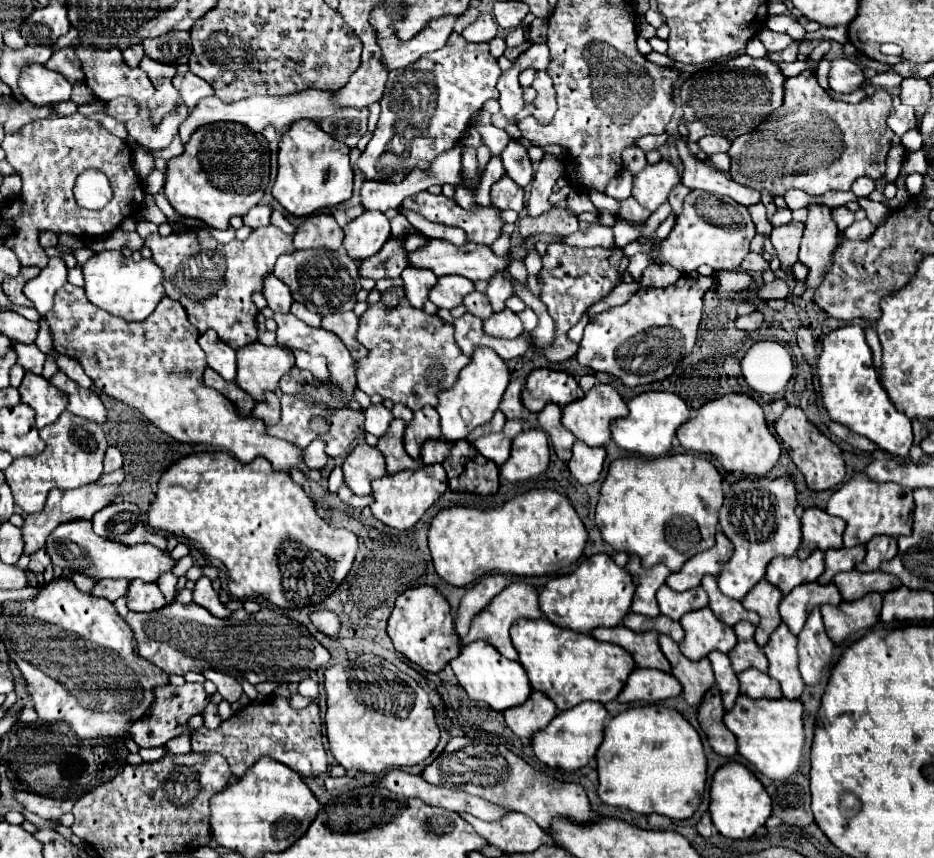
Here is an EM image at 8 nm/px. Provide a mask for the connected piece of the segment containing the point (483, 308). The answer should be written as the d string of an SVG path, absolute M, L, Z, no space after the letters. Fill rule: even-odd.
M472 292L468 298L464 298L464 306L474 316L480 316L482 314L480 316L482 320L486 320L488 314L492 314L492 306L488 302L488 296L482 294L482 292Z

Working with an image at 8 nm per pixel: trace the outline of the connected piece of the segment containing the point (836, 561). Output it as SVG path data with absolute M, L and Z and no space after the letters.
M864 545L854 546L854 548L840 548L840 550L828 550L828 552L824 552L824 556L826 556L826 570L824 570L824 574L818 578L818 584L826 586L826 584L832 582L834 574L856 568L856 564L864 560L865 554L866 548Z

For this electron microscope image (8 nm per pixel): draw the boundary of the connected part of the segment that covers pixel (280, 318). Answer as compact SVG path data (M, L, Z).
M274 314L274 320L278 322L278 344L280 346L288 346L288 348L300 348L308 354L320 354L326 358L328 362L328 372L330 372L330 380L338 386L342 386L344 394L352 394L352 390L356 388L356 360L350 356L350 350L344 346L344 342L340 342L340 338L336 338L332 332L326 332L322 328L312 328L308 324L304 324L302 320L298 320L292 314Z

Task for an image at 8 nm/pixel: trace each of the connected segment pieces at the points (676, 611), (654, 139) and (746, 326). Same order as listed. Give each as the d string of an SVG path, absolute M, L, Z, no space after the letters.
M666 584L656 592L656 600L660 606L660 612L672 620L680 620L686 612L700 610L708 606L708 596L702 590L702 586L686 590L686 592L676 592L670 590Z
M664 132L661 135L646 135L636 140L635 145L640 147L644 152L657 150L658 147L665 144L668 140L668 133Z
M752 312L752 314L748 314L748 316L740 316L740 318L736 318L736 328L738 330L744 330L744 332L752 332L752 330L756 330L756 328L760 328L762 326L762 314L760 312Z

